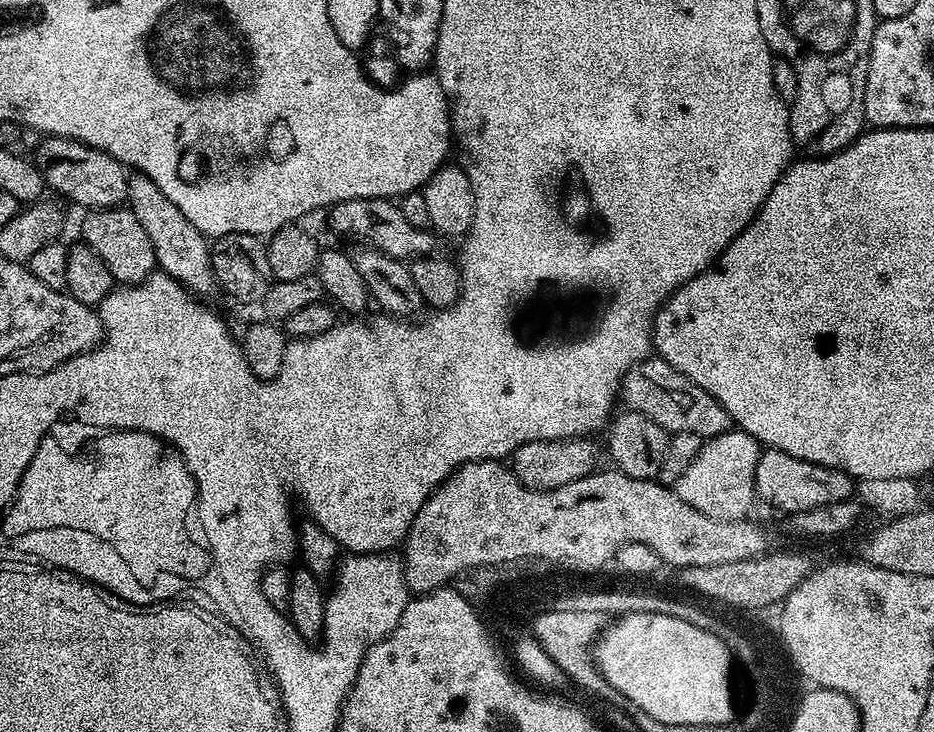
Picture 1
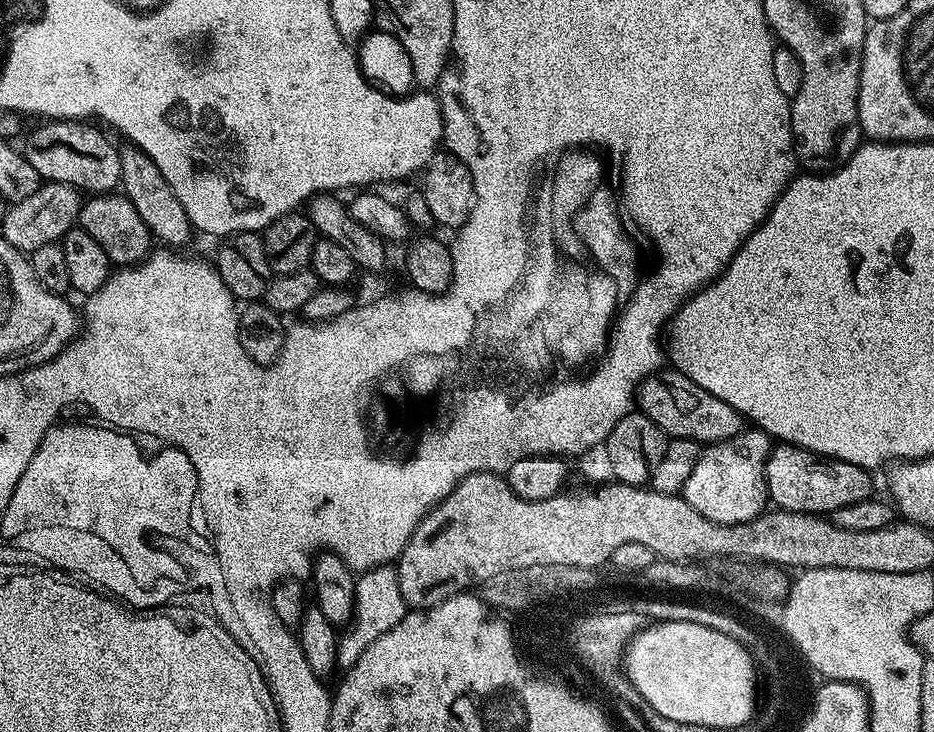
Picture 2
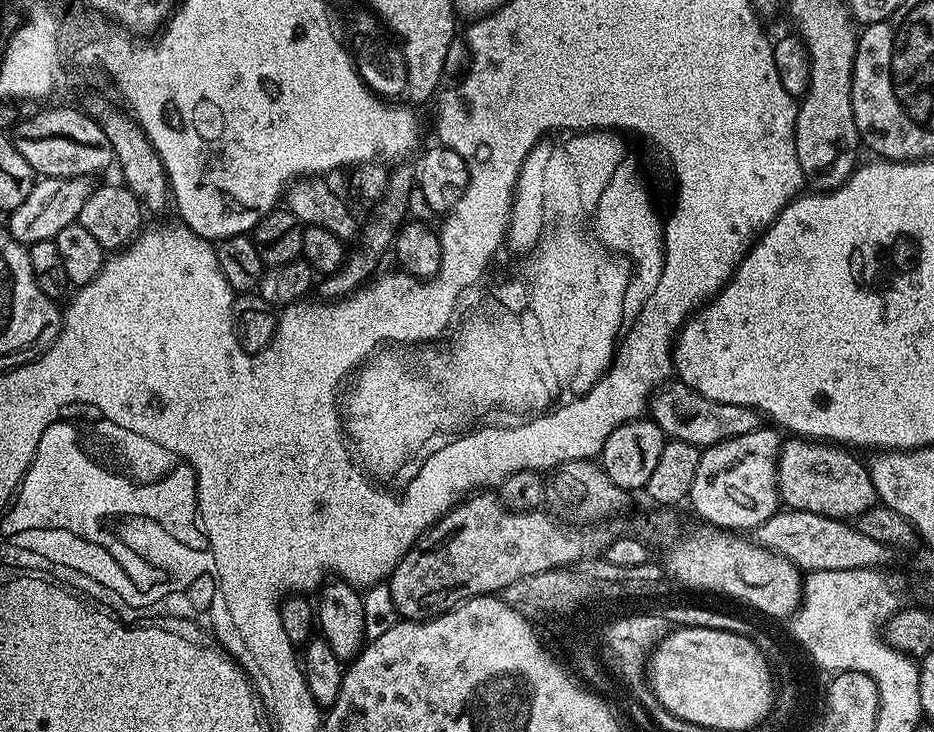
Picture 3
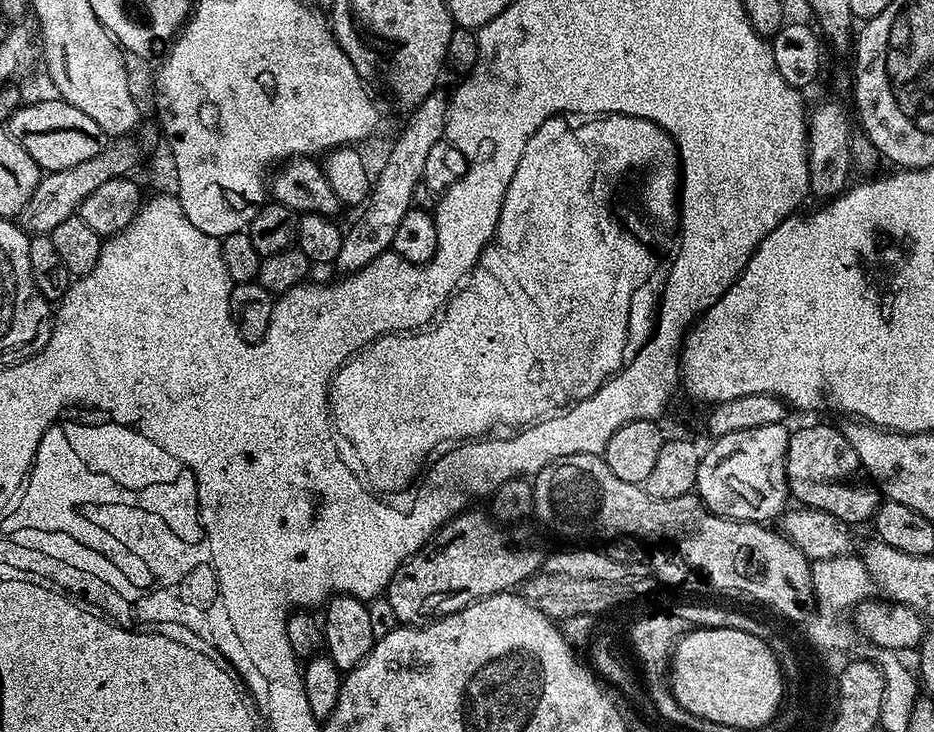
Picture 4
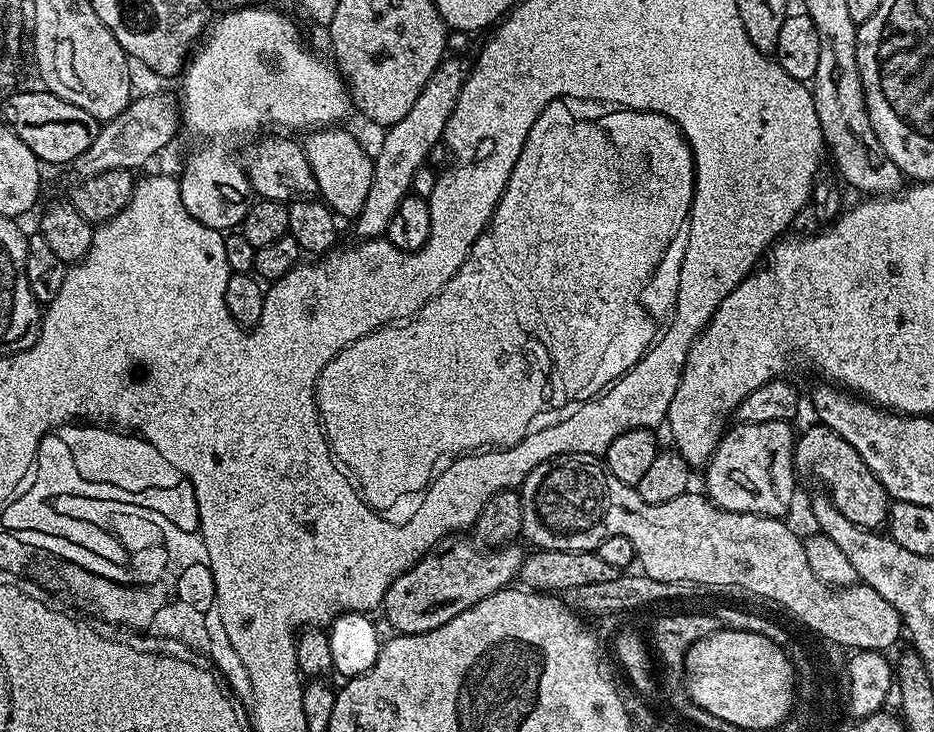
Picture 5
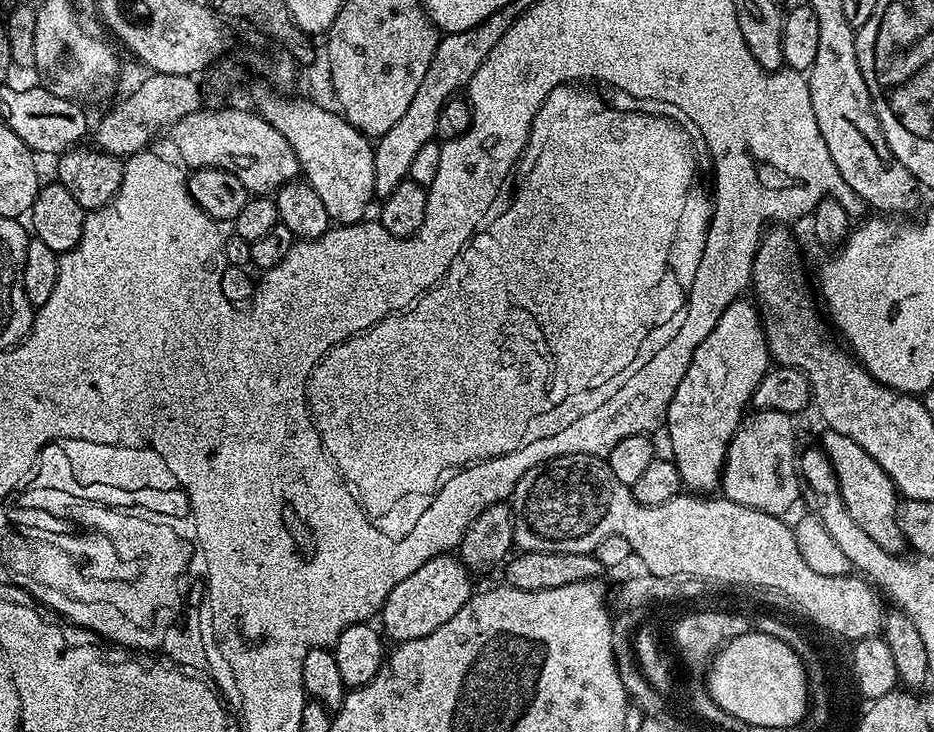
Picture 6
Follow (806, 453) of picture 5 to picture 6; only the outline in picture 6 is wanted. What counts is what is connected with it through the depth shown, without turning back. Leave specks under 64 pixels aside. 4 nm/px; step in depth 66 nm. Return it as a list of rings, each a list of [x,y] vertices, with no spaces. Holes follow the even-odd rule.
[[[831,430],[825,433],[822,447],[834,466],[834,474],[842,490],[842,502],[846,502],[850,518],[854,518],[854,522],[858,522],[858,526],[862,526],[862,530],[866,530],[866,534],[870,534],[870,538],[874,538],[874,542],[882,546],[882,550],[903,553],[906,541],[900,528],[901,501],[894,482],[888,477],[886,470],[882,470],[882,466],[878,466],[878,462],[874,462],[874,458],[870,458],[870,454],[866,454],[866,450],[858,446],[858,442],[854,442],[854,438],[846,438],[846,434]]]

